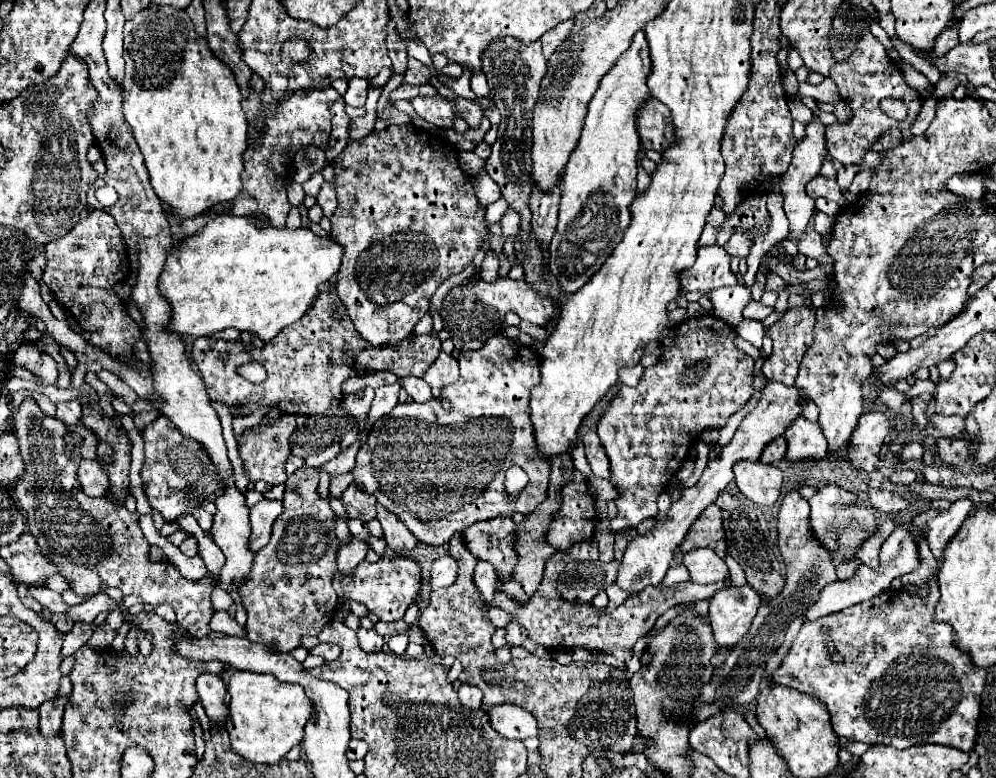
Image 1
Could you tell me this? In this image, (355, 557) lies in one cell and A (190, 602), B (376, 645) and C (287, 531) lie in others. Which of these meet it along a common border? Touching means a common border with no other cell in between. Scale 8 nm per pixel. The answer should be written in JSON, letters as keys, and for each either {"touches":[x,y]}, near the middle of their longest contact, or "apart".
{"A":"apart","B":"apart","C":{"touches":[336,557]}}

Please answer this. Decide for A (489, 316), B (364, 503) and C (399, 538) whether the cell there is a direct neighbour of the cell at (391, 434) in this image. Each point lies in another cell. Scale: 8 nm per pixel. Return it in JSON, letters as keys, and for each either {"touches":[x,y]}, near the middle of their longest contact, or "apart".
{"A":{"touches":[482,344]},"B":{"touches":[367,491]},"C":{"touches":[399,520]}}

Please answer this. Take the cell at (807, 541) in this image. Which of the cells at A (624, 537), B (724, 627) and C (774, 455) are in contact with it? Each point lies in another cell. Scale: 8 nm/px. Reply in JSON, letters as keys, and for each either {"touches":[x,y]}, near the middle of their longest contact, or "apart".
{"A":"apart","B":{"touches":[745,633]},"C":"apart"}

